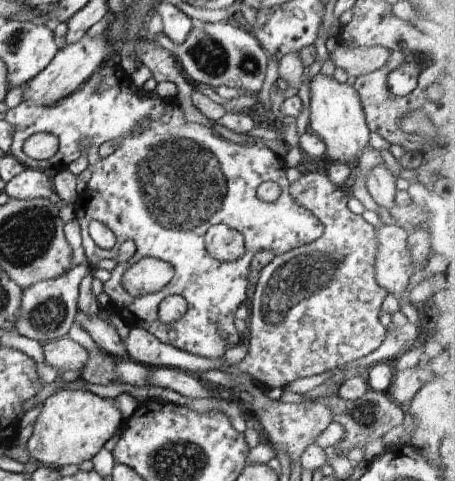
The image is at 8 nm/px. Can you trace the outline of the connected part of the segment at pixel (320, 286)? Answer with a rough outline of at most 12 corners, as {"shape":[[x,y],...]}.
{"shape":[[317,171],[290,196],[323,233],[275,255],[246,358],[268,388],[368,356],[376,230]]}

